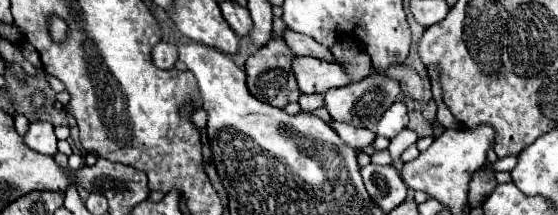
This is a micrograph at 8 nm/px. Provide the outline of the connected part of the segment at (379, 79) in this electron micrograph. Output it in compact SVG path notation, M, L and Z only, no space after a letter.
M372 75L372 77L366 77L358 83L352 83L348 87L328 89L326 95L324 95L324 107L328 109L332 119L336 119L340 123L348 123L348 125L354 125L354 127L366 127L366 129L374 131L382 113L394 101L398 101L398 97L400 97L400 87L396 87L396 83L392 83L392 79L388 81L382 75Z

